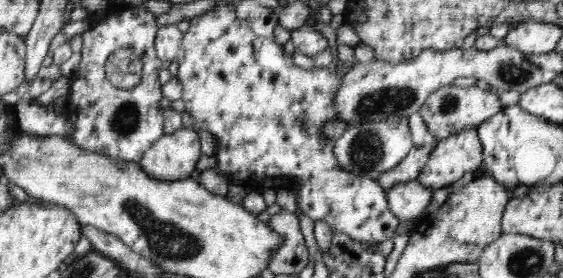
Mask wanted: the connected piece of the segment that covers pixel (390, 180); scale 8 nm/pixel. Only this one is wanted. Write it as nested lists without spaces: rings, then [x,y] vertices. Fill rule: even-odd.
[[[429,139],[421,146],[414,146],[395,168],[380,174],[376,178],[381,189],[387,192],[387,190],[391,190],[397,184],[417,179],[417,176],[419,176],[429,158],[429,153],[434,149],[435,145],[435,140]]]

